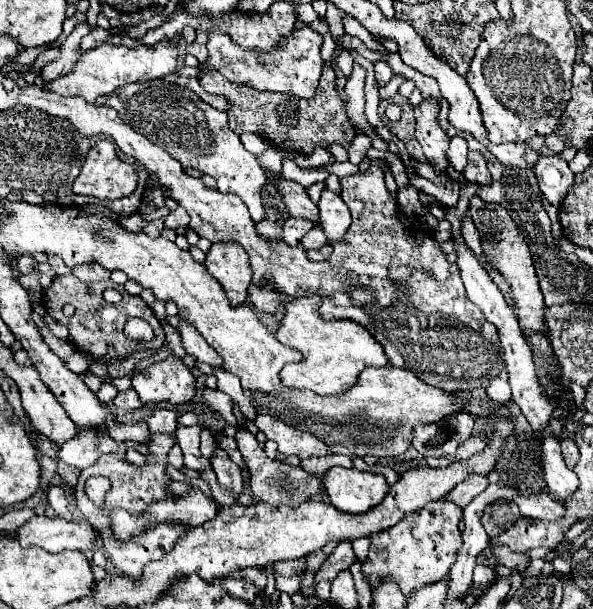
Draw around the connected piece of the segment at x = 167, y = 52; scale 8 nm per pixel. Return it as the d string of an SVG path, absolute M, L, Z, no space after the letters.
M169 38L157 42L153 48L141 46L137 50L131 50L123 44L121 46L103 44L93 50L87 50L67 76L55 78L53 82L49 82L45 86L47 86L47 90L53 90L61 96L81 96L87 102L95 102L99 96L113 94L123 84L155 80L155 78L173 74L177 70L177 50L179 50L179 44Z

